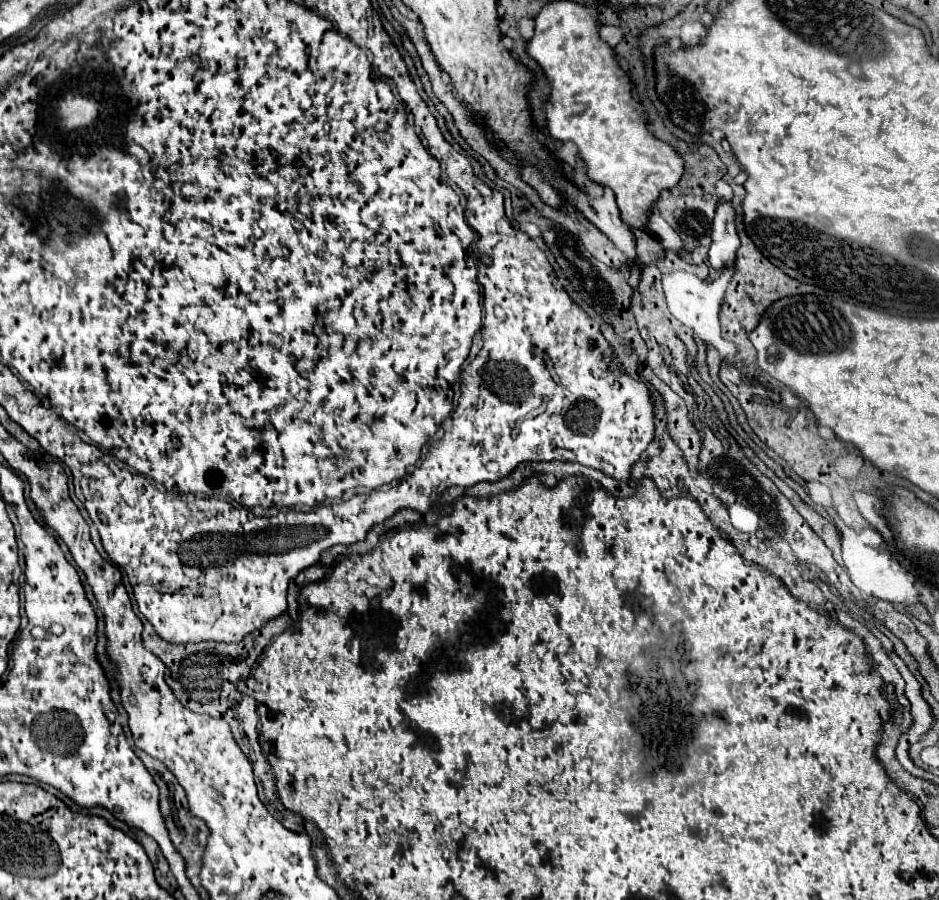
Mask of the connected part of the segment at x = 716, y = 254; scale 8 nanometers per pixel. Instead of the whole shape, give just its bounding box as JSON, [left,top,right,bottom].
[709,202,739,270]

